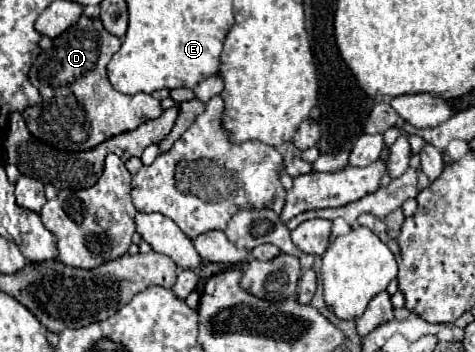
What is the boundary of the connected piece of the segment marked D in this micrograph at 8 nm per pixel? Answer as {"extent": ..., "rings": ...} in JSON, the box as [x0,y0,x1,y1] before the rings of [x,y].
{"extent":[23,16,163,152],"rings":[[[81,16],[75,26],[53,40],[53,46],[43,50],[31,68],[31,84],[41,92],[43,102],[23,112],[29,132],[59,150],[81,152],[95,148],[115,134],[135,130],[147,120],[159,118],[163,108],[151,94],[127,96],[111,88],[105,66],[119,48],[121,40],[111,36],[99,18],[87,16]]]}

